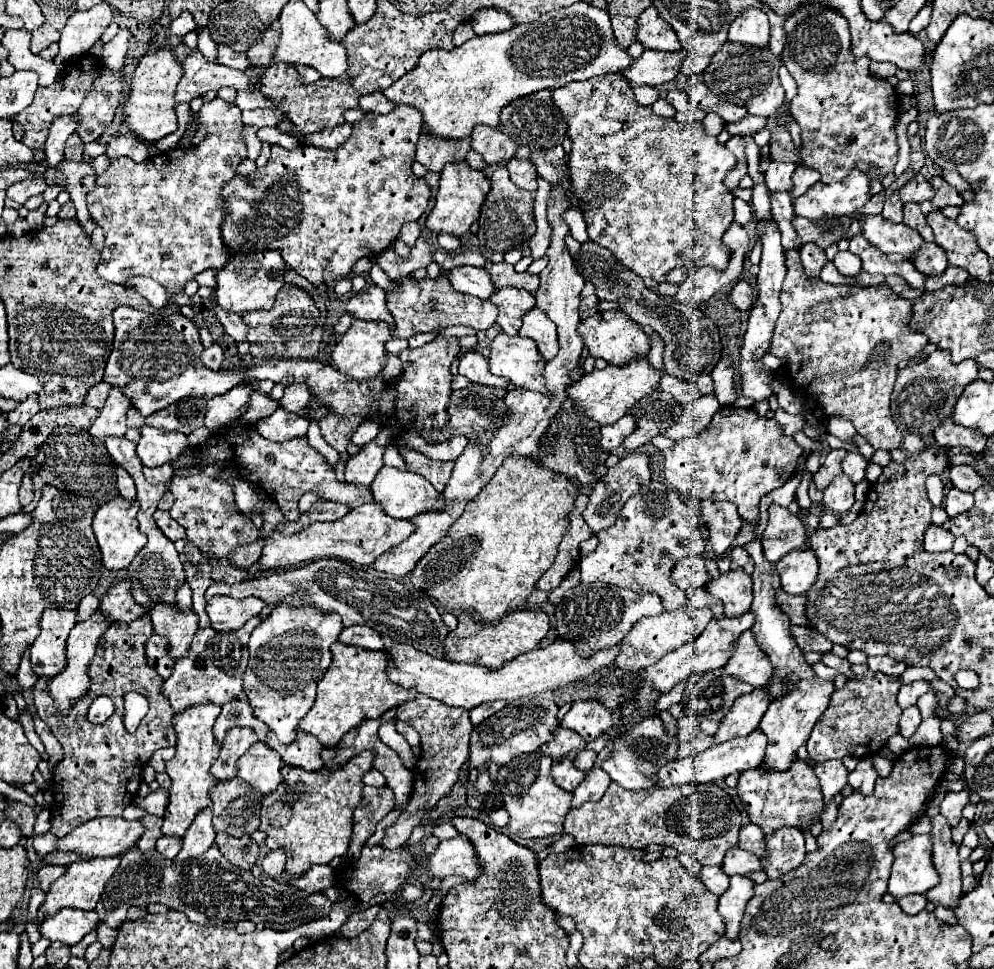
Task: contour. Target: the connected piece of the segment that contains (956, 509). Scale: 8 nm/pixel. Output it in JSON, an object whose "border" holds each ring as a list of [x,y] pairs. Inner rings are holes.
{"border":[[[951,488],[949,494],[947,494],[945,500],[943,500],[943,508],[947,510],[947,514],[949,514],[951,518],[957,516],[957,514],[961,514],[961,512],[967,512],[967,510],[971,508],[971,504],[973,504],[971,494],[959,492],[957,488]]]}

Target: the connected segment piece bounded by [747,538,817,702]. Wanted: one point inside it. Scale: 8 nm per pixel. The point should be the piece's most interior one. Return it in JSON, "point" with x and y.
{"point":[771,629]}

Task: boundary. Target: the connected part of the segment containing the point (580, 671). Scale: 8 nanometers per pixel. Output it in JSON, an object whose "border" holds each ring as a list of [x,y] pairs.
{"border":[[[557,638],[553,644],[545,648],[537,648],[517,656],[515,660],[509,660],[499,670],[489,670],[477,664],[457,664],[443,658],[433,658],[409,644],[393,644],[389,650],[385,650],[385,654],[389,656],[385,672],[389,680],[401,688],[415,688],[417,692],[441,700],[447,706],[461,706],[471,710],[483,702],[493,702],[493,700],[511,702],[529,694],[557,690],[571,682],[577,682],[579,678],[587,678],[593,672],[611,666],[619,654],[619,646],[621,644],[607,646],[603,650],[593,652],[589,658],[585,658],[583,654],[577,652],[573,642]]]}

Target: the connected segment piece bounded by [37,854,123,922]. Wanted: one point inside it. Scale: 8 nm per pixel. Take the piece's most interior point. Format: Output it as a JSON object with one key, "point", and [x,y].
{"point":[81,887]}

